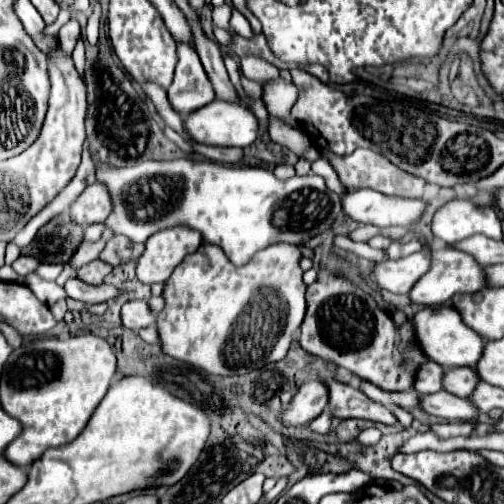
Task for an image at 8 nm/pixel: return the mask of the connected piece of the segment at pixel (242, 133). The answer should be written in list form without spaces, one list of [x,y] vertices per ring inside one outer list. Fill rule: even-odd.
[[[214,99],[212,103],[200,107],[198,111],[192,111],[184,117],[184,129],[188,131],[188,137],[194,143],[204,143],[204,145],[222,145],[222,147],[248,147],[256,141],[258,137],[258,121],[240,103],[230,103],[230,101],[220,101]]]

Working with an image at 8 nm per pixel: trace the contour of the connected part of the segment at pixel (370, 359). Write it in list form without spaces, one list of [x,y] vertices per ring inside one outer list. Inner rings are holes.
[[[324,267],[318,271],[318,279],[308,285],[306,301],[308,311],[300,333],[304,351],[332,361],[386,391],[406,391],[412,387],[418,367],[428,359],[414,339],[410,319],[396,329],[392,317],[368,293],[350,281],[334,277]]]

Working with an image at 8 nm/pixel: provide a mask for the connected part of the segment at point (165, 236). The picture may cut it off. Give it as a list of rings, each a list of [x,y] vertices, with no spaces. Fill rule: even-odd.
[[[172,227],[154,233],[146,241],[146,251],[136,263],[136,277],[146,283],[164,283],[174,267],[188,255],[194,253],[202,243],[202,235],[188,227]]]

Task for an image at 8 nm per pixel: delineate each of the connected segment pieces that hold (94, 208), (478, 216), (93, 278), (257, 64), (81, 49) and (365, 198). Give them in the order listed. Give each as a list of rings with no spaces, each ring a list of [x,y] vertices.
[[[92,183],[88,185],[78,199],[70,205],[70,217],[78,225],[92,225],[92,223],[102,223],[112,211],[110,195],[104,185]]]
[[[466,199],[444,203],[432,217],[432,233],[448,245],[476,233],[482,233],[490,239],[502,239],[496,211],[492,207],[478,207]]]
[[[94,259],[94,261],[86,263],[86,265],[80,269],[78,277],[80,277],[82,281],[90,283],[90,285],[100,285],[100,283],[104,281],[104,277],[106,277],[112,269],[114,269],[114,267],[112,267],[110,263],[102,261],[102,259]]]
[[[252,55],[240,59],[240,69],[242,69],[242,73],[244,73],[246,79],[252,79],[252,81],[256,81],[260,85],[264,85],[264,83],[274,81],[274,79],[280,77],[280,73],[278,73],[276,67],[272,67],[264,59],[252,57]]]
[[[80,34],[80,37],[78,38],[78,43],[76,44],[76,47],[72,53],[72,59],[80,77],[83,77],[86,58],[85,58],[85,47],[82,34]]]
[[[368,187],[346,189],[342,195],[342,213],[350,219],[376,227],[412,227],[426,207],[422,199],[388,197]]]

